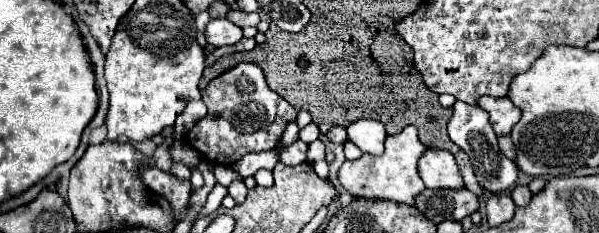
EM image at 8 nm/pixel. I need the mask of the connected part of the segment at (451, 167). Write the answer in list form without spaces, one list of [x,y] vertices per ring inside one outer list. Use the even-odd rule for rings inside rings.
[[[428,148],[418,162],[418,174],[426,188],[464,188],[454,156],[446,150]]]

